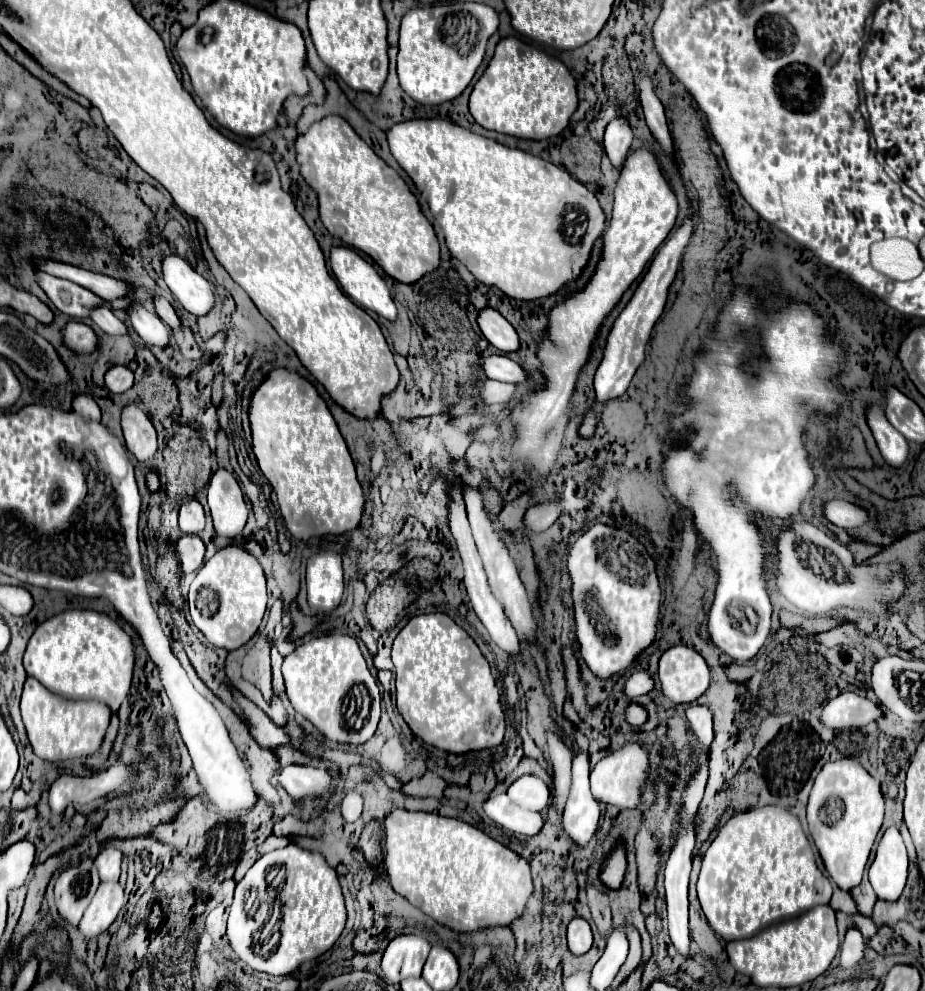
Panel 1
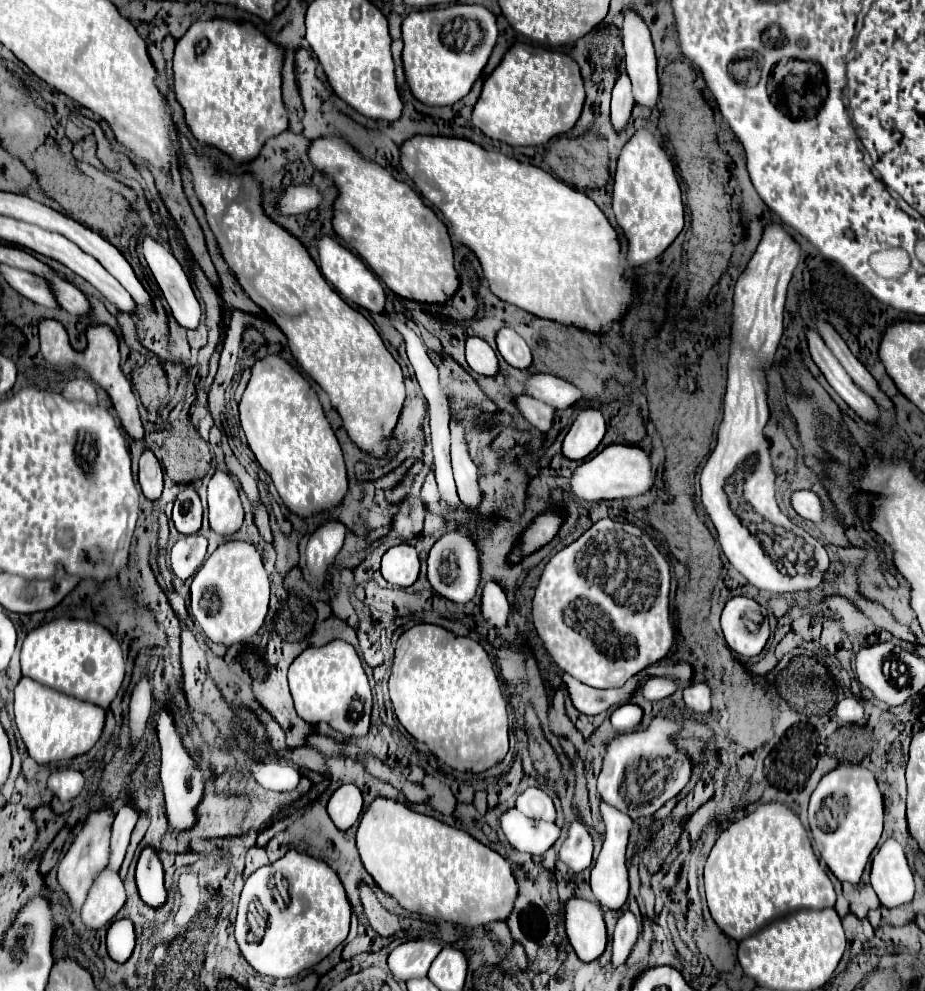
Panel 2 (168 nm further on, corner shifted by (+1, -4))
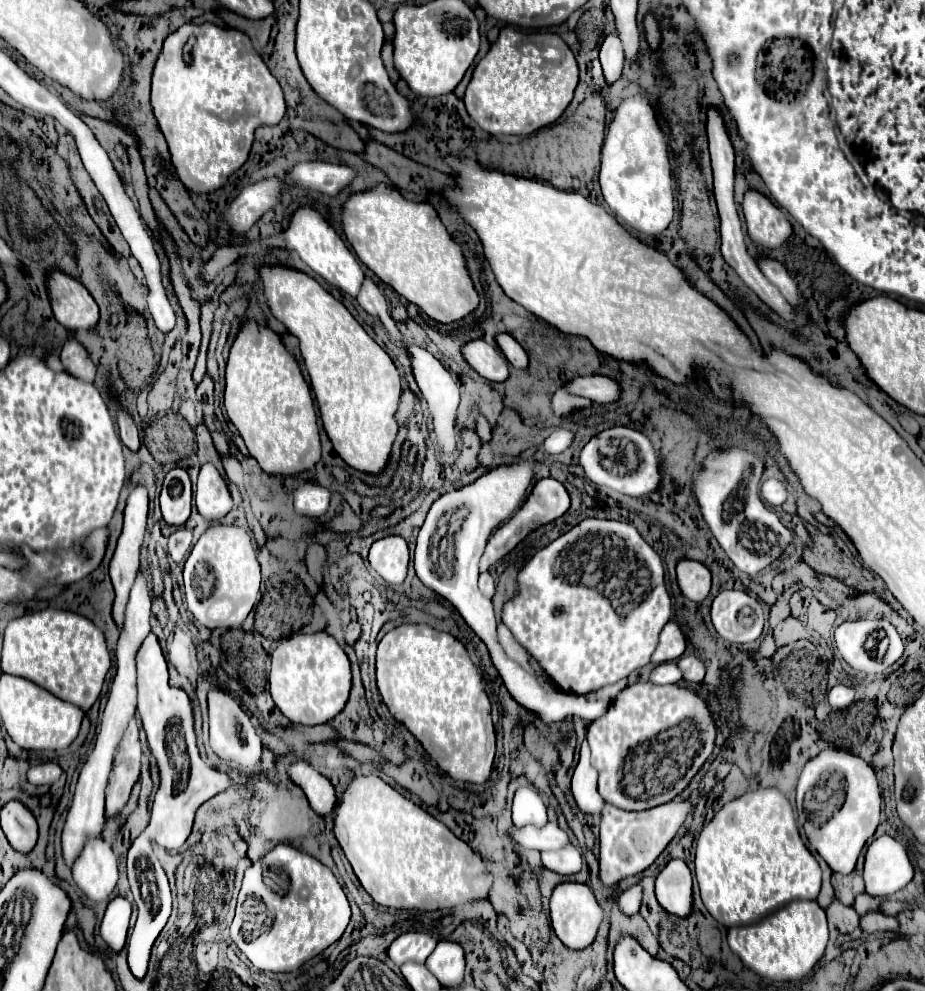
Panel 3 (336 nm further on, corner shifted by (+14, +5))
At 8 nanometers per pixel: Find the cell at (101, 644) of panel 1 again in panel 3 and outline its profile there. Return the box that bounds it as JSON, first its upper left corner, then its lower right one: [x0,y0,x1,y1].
[2,608,112,711]

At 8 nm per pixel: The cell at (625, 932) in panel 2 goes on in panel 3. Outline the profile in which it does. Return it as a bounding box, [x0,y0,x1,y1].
[618,885,642,915]

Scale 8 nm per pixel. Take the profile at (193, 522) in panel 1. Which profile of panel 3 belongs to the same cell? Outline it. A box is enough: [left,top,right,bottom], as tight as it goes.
[160,467,192,525]

